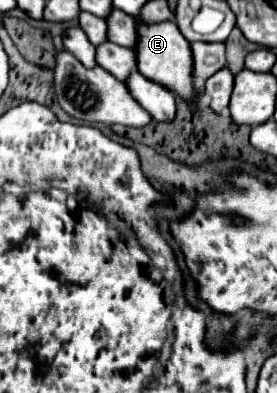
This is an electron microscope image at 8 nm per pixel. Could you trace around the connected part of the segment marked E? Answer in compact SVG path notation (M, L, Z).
M137 19L135 31L137 31L137 45L135 45L137 71L155 83L161 83L177 97L193 105L195 89L193 89L193 75L191 75L191 47L189 41L177 29L177 25L171 21L143 23L141 19Z

